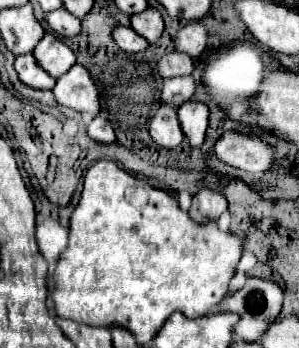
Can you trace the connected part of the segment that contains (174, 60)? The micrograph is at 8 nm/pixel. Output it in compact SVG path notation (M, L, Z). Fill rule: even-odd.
M171 52L165 54L157 62L157 72L161 78L175 78L175 76L187 76L193 72L193 60L187 54L181 52Z

